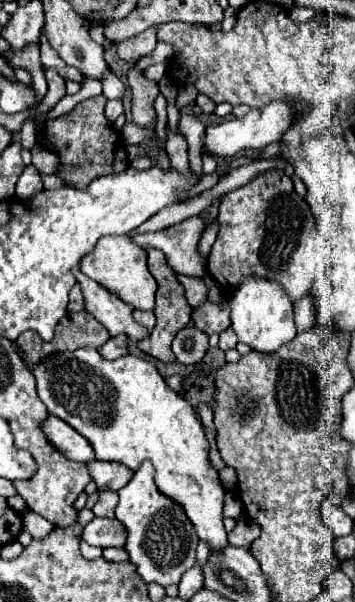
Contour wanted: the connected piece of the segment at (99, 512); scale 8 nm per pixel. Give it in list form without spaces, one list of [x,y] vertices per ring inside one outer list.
[[[100,492],[100,498],[96,502],[96,506],[92,508],[92,512],[96,516],[104,516],[104,518],[114,518],[114,510],[118,506],[118,494],[116,492]]]

